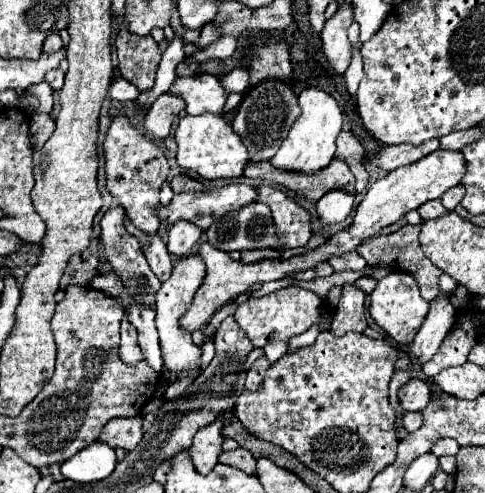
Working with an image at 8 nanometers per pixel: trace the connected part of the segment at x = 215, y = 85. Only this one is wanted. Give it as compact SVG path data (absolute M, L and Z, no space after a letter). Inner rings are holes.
M209 74L175 78L169 92L185 100L189 114L223 114L223 106L227 102L227 92L223 90L221 82Z

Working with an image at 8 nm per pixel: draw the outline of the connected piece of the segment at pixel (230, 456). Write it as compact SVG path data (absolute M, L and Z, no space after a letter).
M237 448L237 450L223 452L219 456L219 462L221 464L227 464L227 466L233 466L233 468L239 468L239 470L243 470L247 474L255 474L255 458L245 448Z

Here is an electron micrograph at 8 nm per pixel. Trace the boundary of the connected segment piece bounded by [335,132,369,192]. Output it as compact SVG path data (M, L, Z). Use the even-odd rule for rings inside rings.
M341 132L337 136L337 154L335 158L339 160L345 160L357 180L357 192L363 192L367 188L367 180L369 180L369 174L363 166L363 160L365 160L365 148L361 146L361 142L351 134L351 132Z

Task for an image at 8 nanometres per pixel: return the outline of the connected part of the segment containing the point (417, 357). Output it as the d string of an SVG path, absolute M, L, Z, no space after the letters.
M443 296L435 298L431 302L425 322L421 324L421 330L417 332L415 340L409 346L407 356L411 358L411 362L425 364L427 360L431 360L439 350L443 338L447 336L447 330L451 330L453 324L455 324L455 308L451 306L451 300Z

